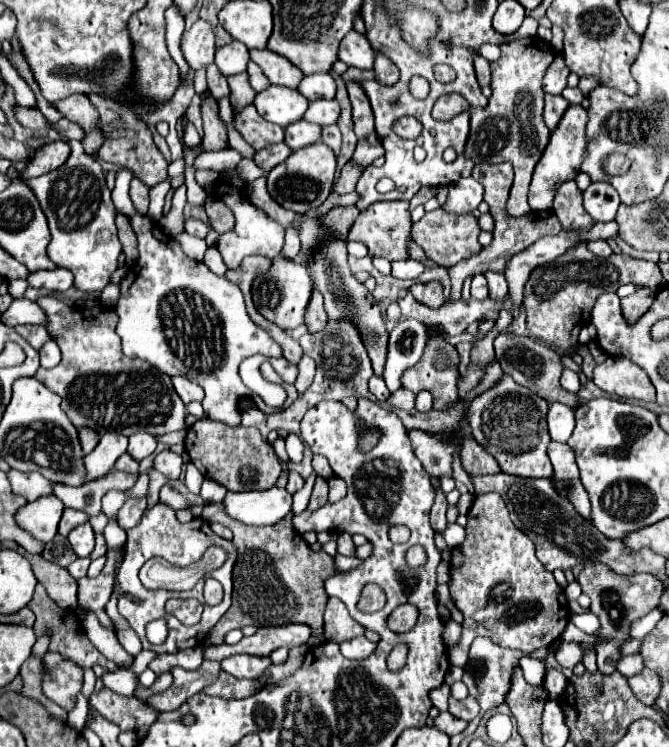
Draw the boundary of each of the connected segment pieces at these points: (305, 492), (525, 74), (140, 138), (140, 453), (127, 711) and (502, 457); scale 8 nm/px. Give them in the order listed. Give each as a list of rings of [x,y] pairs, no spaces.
[[[312,474],[308,480],[306,480],[306,486],[294,496],[294,506],[292,506],[292,514],[300,514],[306,510],[308,506],[308,500],[310,500],[310,492],[312,492],[312,484],[314,484],[314,478],[316,474]]]
[[[540,38],[514,40],[508,44],[502,44],[500,48],[502,48],[502,58],[492,62],[490,102],[482,110],[472,110],[472,120],[470,120],[468,140],[486,140],[486,144],[468,142],[466,156],[472,158],[476,164],[510,162],[514,166],[516,178],[508,198],[508,212],[512,216],[526,216],[530,214],[528,200],[526,200],[530,178],[550,138],[550,130],[542,118],[542,108],[544,108],[542,78],[554,60],[554,50],[550,44],[546,44]]]
[[[90,96],[92,104],[96,104],[96,110],[100,112],[100,122],[104,128],[104,134],[108,136],[108,140],[104,142],[104,148],[100,148],[98,158],[102,158],[104,162],[110,164],[118,164],[120,168],[128,168],[134,172],[136,178],[140,178],[146,186],[156,186],[158,182],[164,182],[168,178],[168,162],[164,160],[164,156],[160,154],[160,150],[154,146],[152,142],[152,134],[148,130],[148,126],[138,118],[138,114],[134,114],[128,106],[116,104],[114,100],[104,100],[100,96]]]
[[[134,434],[130,438],[130,444],[128,444],[128,454],[134,458],[134,460],[144,460],[146,456],[154,454],[156,450],[156,438],[152,434]]]
[[[102,688],[90,696],[90,704],[108,720],[116,722],[122,730],[138,730],[140,726],[150,726],[156,720],[156,710],[140,702],[134,696],[122,696],[110,688]]]
[[[510,374],[502,378],[486,392],[478,394],[466,408],[466,422],[472,428],[472,436],[480,446],[492,454],[502,472],[522,478],[552,478],[552,464],[548,460],[548,426],[546,426],[548,402],[516,384]]]

